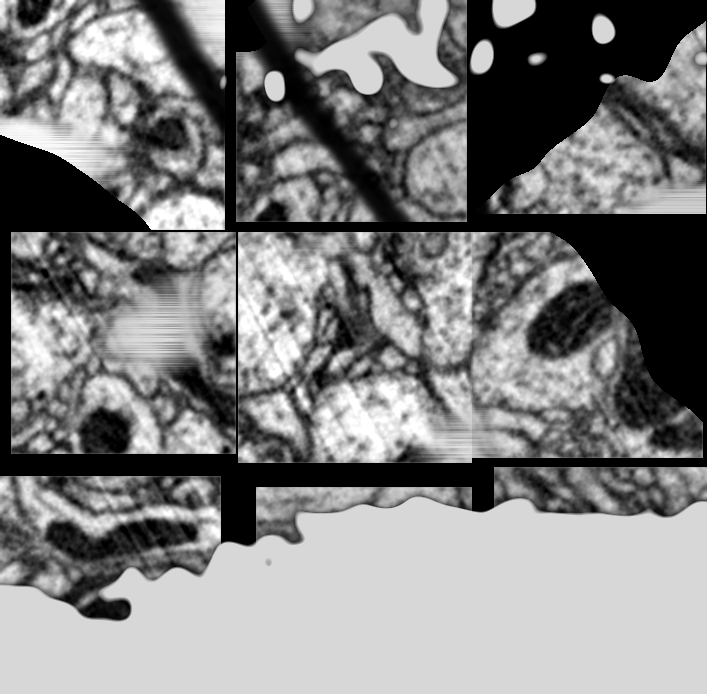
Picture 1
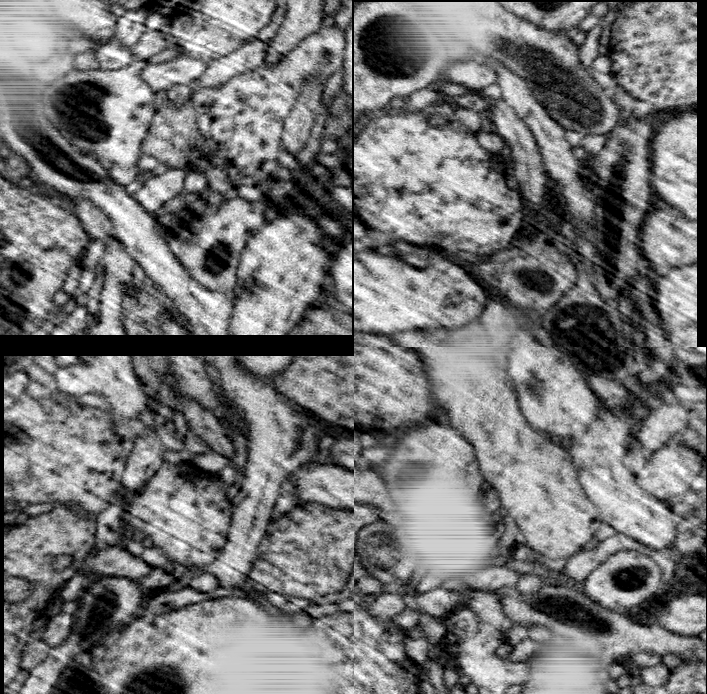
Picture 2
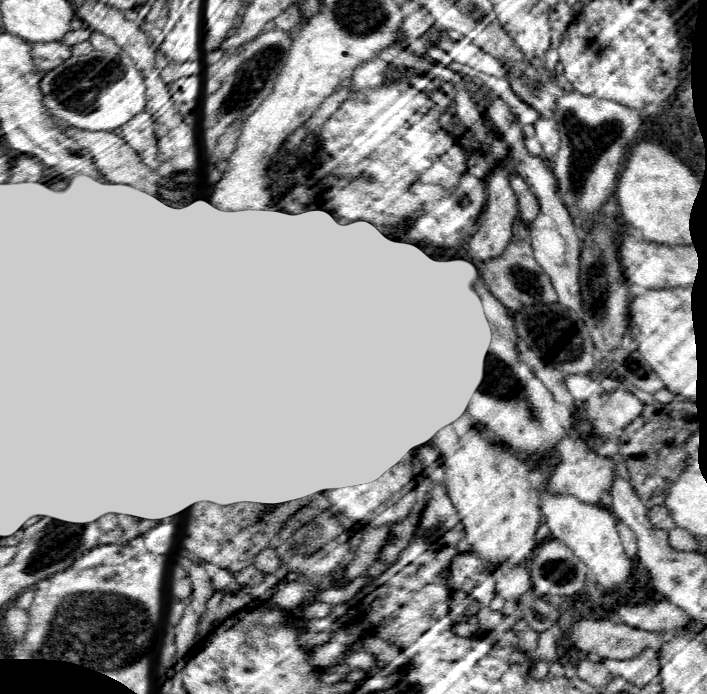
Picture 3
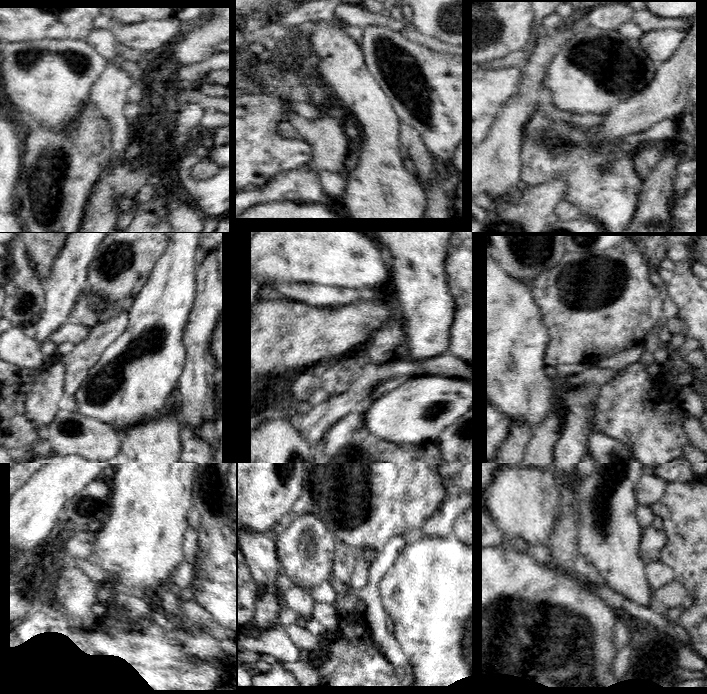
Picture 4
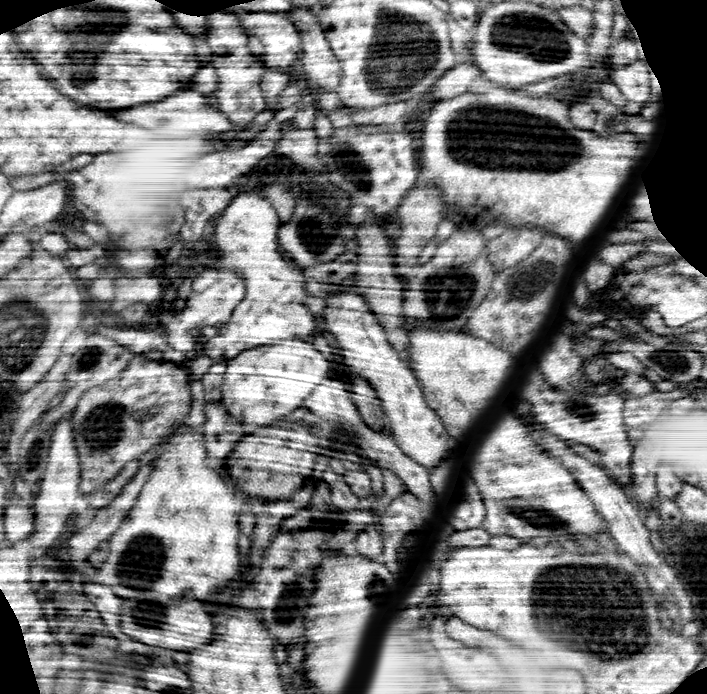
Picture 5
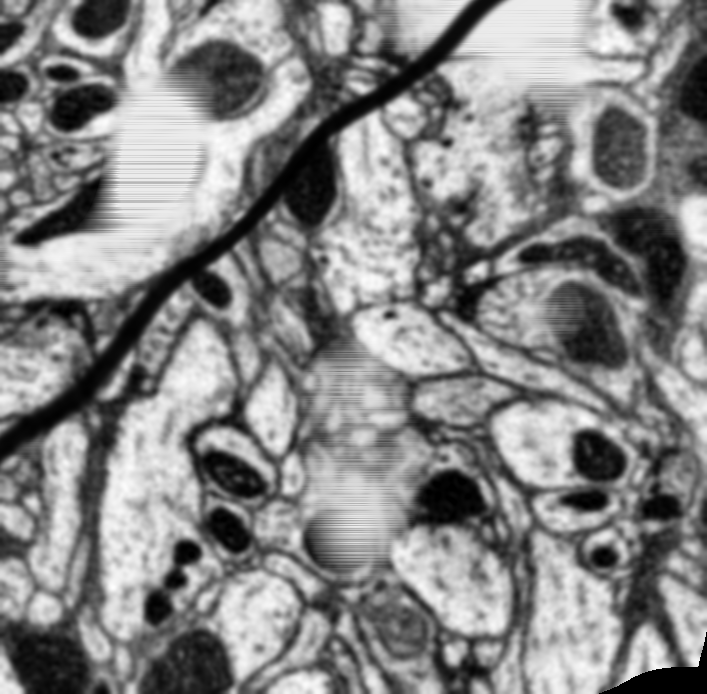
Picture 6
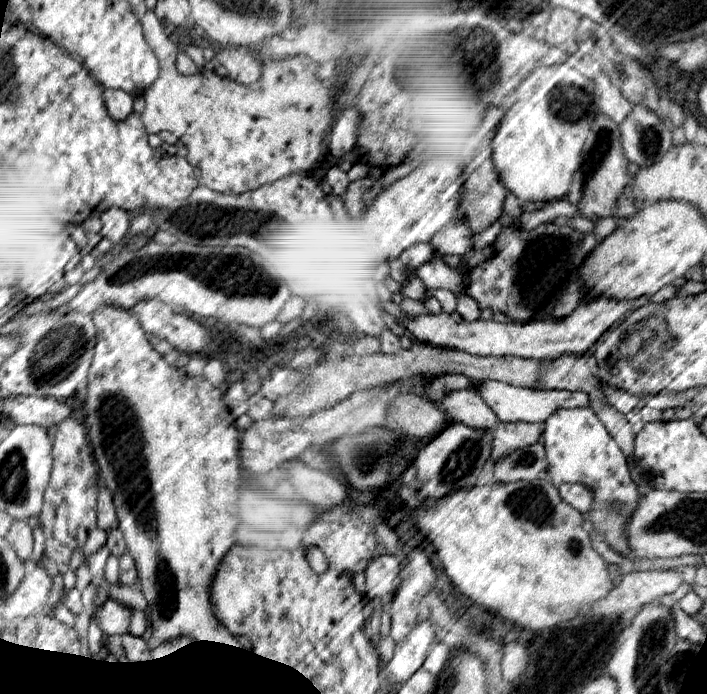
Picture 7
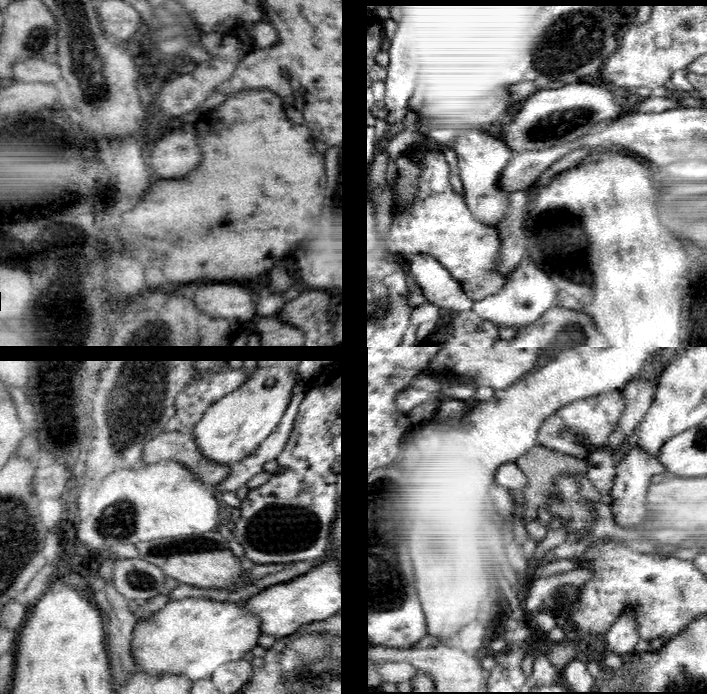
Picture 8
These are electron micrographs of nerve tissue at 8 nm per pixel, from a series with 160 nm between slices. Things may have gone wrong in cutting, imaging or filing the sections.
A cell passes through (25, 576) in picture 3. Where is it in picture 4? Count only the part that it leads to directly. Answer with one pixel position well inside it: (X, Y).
(610, 537)

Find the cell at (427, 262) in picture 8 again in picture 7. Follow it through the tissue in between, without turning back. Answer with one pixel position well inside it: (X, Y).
(510, 404)

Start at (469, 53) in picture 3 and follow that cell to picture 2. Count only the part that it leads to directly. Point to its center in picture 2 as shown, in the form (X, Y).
(475, 77)

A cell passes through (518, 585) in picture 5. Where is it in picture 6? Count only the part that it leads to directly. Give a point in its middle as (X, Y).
(192, 668)

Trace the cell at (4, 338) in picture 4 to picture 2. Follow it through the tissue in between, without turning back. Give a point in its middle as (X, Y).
(659, 425)

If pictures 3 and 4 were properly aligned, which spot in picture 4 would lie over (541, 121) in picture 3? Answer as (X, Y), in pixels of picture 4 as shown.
(111, 80)

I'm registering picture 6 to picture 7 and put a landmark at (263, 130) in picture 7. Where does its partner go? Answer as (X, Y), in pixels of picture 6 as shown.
(480, 198)

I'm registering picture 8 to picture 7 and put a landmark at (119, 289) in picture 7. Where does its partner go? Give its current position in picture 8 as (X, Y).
(479, 439)

